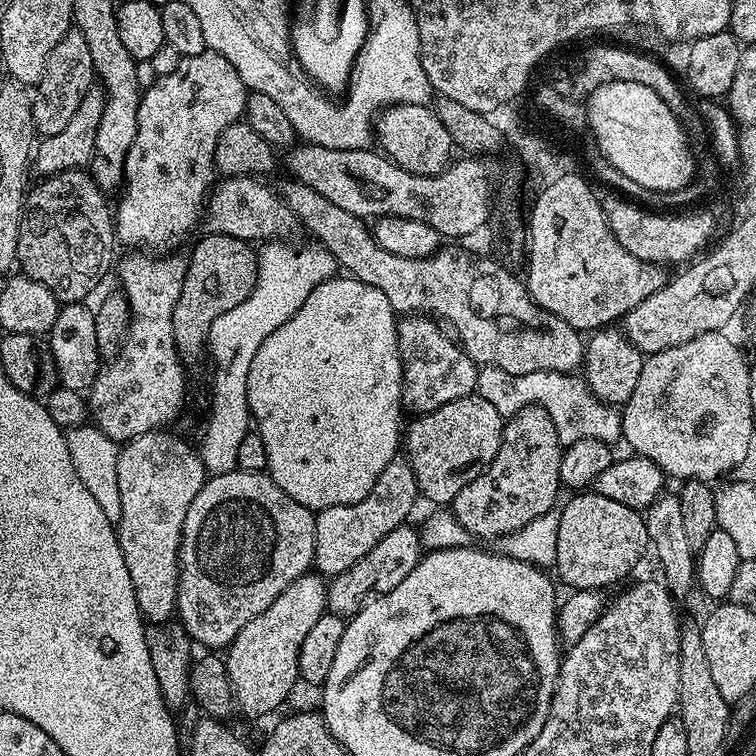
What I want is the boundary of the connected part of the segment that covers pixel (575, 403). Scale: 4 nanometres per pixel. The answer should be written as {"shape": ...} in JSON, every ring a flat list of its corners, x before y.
{"shape":[[483,365,476,374,476,392,486,402,491,402,494,410,498,410,505,417,510,417,518,410,522,410,528,404,538,404,550,414,552,420,557,421,556,429,558,438,564,442,569,438,578,436,593,436,599,440,616,442,621,439,621,413,613,405,603,404,591,390,583,379,576,374,565,374,562,372,535,372,534,374,510,374,498,366]]}

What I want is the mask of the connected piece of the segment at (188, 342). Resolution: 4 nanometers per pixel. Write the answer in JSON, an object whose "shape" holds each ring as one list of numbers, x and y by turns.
{"shape":[[204,234,188,256,188,269,174,306,174,338,181,357,205,355,210,326,218,314,242,306,258,282,257,249,249,241,226,234]]}

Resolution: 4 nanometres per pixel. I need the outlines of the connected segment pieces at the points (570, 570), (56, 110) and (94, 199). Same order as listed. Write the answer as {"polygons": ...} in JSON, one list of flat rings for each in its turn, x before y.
{"polygons":[[[591,490,581,491,559,509,560,521,556,524,556,563,554,572,575,590,608,590,611,584,624,580,636,568,636,563,649,551,648,531,644,517,622,502,602,498]],[[70,30,50,50,50,58,46,58,46,70,42,70,42,78,34,85,32,102,32,127,41,137,53,136,70,123,78,106,82,106,82,98,86,98,86,90,94,87,96,71,90,58,90,50,86,46,86,38,75,30]],[[75,168,74,170,66,170,65,172,55,172,53,176,45,176,39,181,41,184,33,183,30,191,24,198,24,217,20,223,20,233,18,234,18,250,16,251,16,264,19,271,23,275,34,278,34,282,42,282,42,286,46,286,46,290,50,290,50,294,54,294,54,298,59,300,61,305,78,304,87,301,88,295,95,290,100,284,100,279,104,276,104,268,108,268,112,264,112,251,118,248,116,239,116,225,114,223,114,212,108,208,108,200,105,193,100,189,95,180,87,171]]]}

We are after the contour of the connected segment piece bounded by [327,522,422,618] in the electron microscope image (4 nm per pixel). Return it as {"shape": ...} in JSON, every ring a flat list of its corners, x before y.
{"shape":[[406,522,402,526,390,530,390,534,386,534,386,538,382,538,382,542,378,542,378,546,374,546,374,550,370,550,370,554,362,554,362,558,358,558,358,562,354,562,354,566,350,566,350,570,331,577,327,581,327,611,345,618,355,616,364,605,376,597,394,590,394,586,398,586,398,582,402,582,402,578,406,578,406,574,410,574,410,570,414,570,421,555,422,536,417,529,415,532,411,528,411,523]]}

